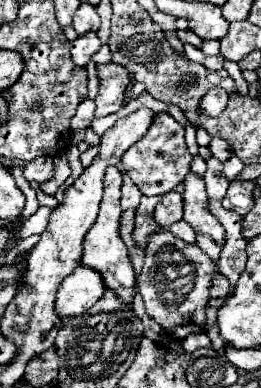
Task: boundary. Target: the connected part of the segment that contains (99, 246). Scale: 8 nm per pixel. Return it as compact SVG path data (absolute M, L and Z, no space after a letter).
M109 167L105 171L105 193L103 193L103 201L101 201L101 211L99 217L95 221L95 225L91 227L91 231L87 233L85 241L83 241L83 265L93 267L101 273L105 285L109 289L113 289L121 301L133 303L133 287L135 287L135 273L127 255L127 247L119 235L119 219L121 219L121 207L119 207L119 189L121 189L121 173L117 167Z

